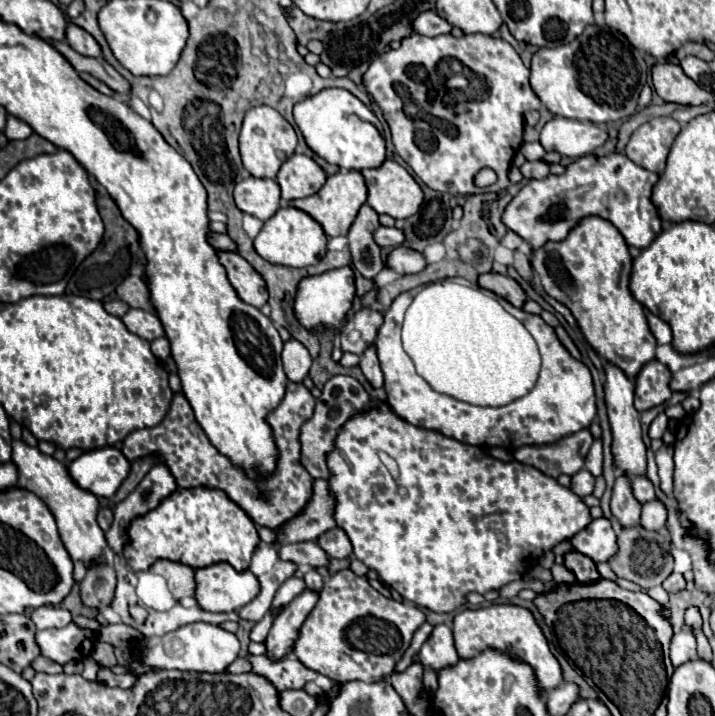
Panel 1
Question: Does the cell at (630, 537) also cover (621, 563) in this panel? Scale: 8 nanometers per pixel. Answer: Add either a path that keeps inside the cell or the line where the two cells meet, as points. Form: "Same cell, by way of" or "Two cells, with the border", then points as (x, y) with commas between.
Same cell, by way of (626, 548)

